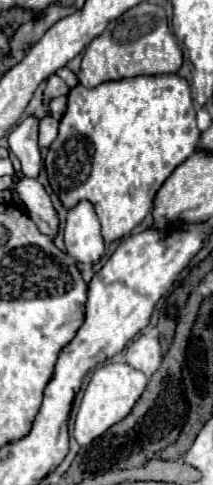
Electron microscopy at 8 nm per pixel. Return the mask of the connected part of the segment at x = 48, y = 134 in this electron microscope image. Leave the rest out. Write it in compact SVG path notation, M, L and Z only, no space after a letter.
M45 116L39 122L39 146L49 146L57 138L57 126L59 122L53 116Z

